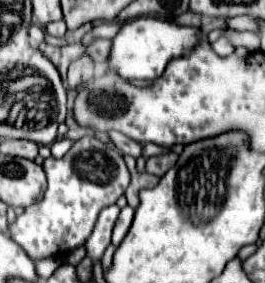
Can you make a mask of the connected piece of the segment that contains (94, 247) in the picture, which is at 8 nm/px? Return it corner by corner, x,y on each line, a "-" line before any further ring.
111,205
111,207
105,207
101,213
99,213
99,219
93,227
93,233
89,235
87,243
85,243
85,249
87,249
87,257
97,263
101,257
103,257
103,251
107,249
107,245
111,243
111,231
113,231
113,225
117,221
117,215
119,215
119,207
117,205

